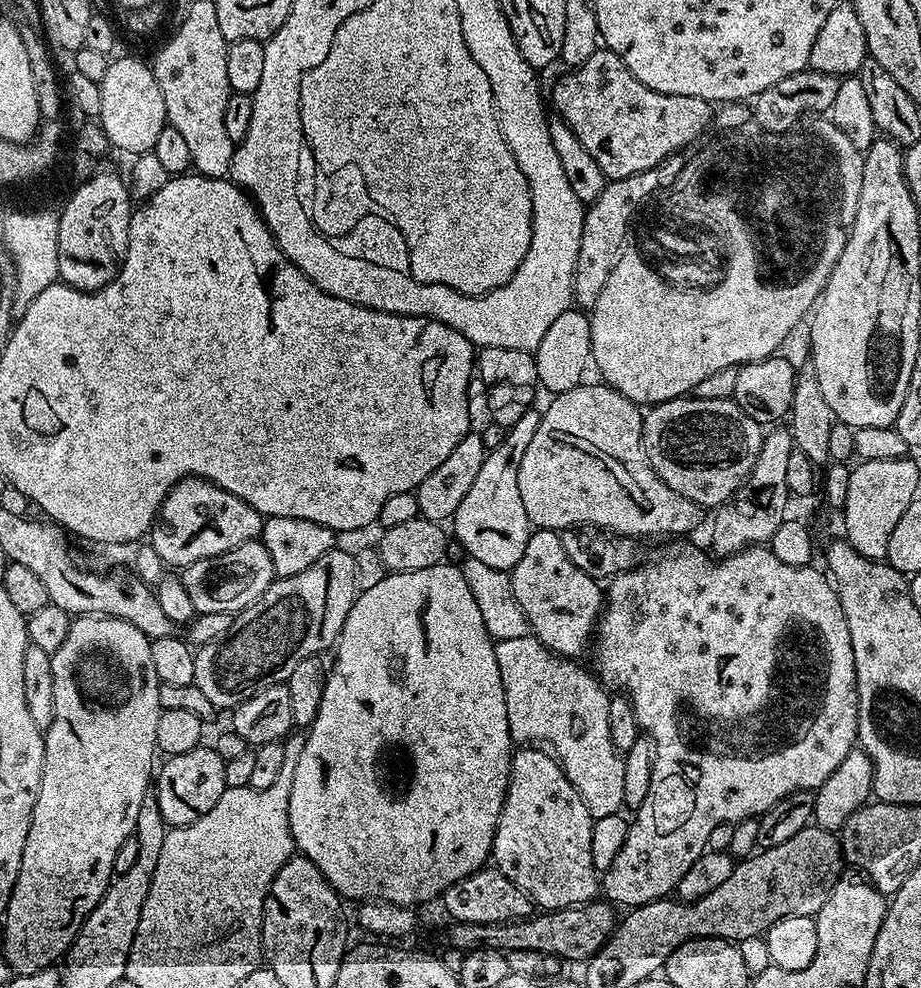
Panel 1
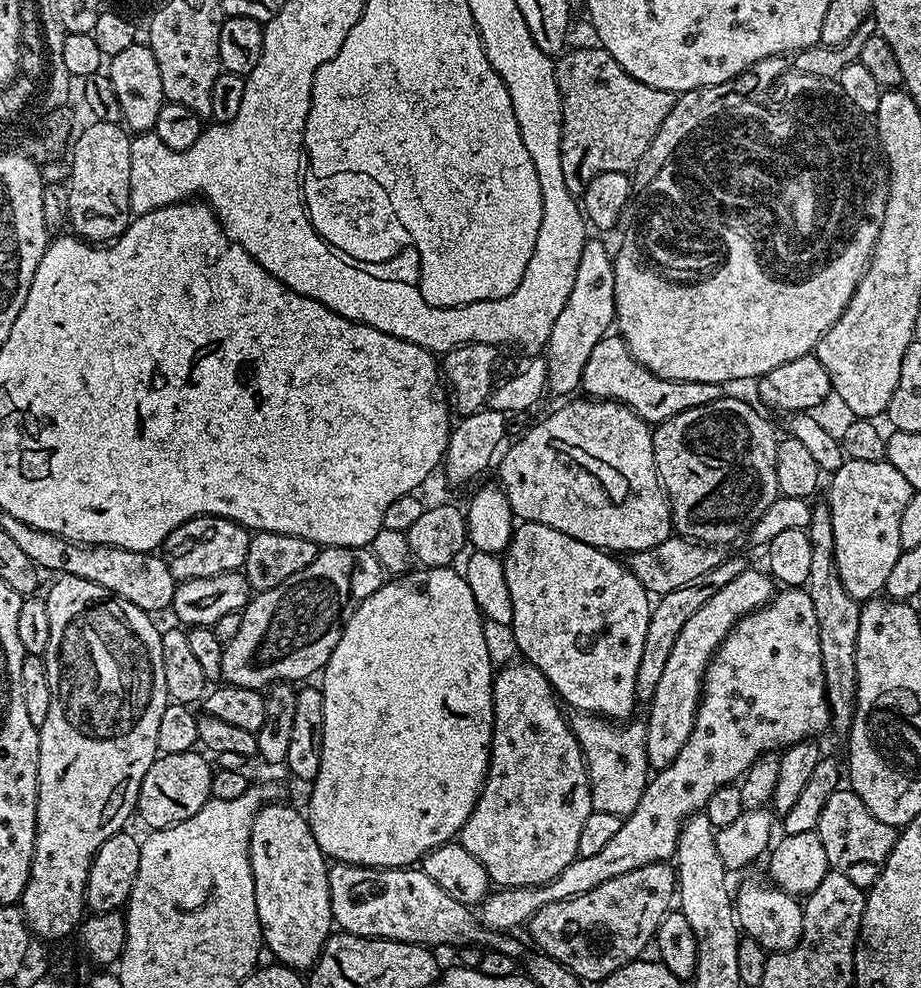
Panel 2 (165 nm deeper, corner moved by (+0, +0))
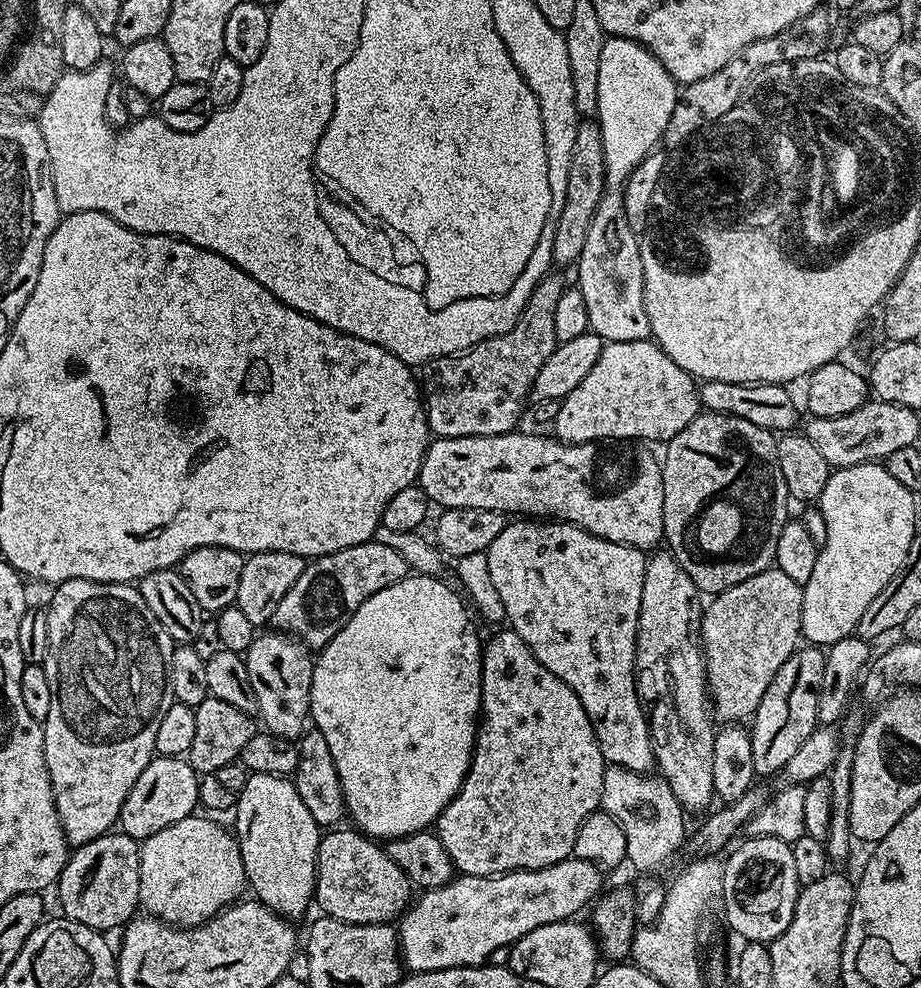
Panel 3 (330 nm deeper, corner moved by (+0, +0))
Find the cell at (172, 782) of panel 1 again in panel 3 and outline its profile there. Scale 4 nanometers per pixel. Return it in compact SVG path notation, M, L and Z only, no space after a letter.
M153 755L146 770L138 774L138 782L134 782L134 786L126 794L126 802L122 806L118 821L119 831L142 842L150 838L150 834L158 834L158 830L166 830L166 826L182 822L182 818L197 811L200 802L199 785L200 776L192 769L187 759Z

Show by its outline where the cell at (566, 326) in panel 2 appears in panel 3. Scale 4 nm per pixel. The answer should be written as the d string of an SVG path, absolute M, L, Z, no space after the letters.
M608 36L605 44L602 46L601 62L598 69L598 102L595 112L595 119L600 125L600 137L602 138L602 150L604 151L604 192L600 195L598 206L592 215L590 222L590 234L586 234L586 246L582 246L582 254L578 263L575 265L576 271L575 283L578 285L582 294L582 299L586 302L586 312L589 315L588 326L591 331L601 337L604 342L613 340L614 342L634 342L635 340L646 340L650 336L650 322L646 318L646 306L644 305L644 275L642 268L645 266L640 254L640 242L638 233L630 226L630 222L626 218L626 210L624 209L624 184L630 178L630 174L638 166L638 162L649 159L656 148L664 139L664 131L670 122L670 118L674 114L674 106L678 102L678 85L676 80L666 70L666 66L662 66L662 62L658 62L658 58L652 53L651 48L643 48L638 42L627 40L621 36Z

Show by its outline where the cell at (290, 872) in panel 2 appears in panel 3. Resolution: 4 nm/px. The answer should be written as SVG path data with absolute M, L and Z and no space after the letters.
M251 773L246 786L238 793L234 805L236 828L234 835L240 845L244 878L251 895L260 903L285 918L297 918L314 904L316 895L316 859L322 829L314 822L310 810L302 798L298 798L295 783L286 776L271 776L270 774Z

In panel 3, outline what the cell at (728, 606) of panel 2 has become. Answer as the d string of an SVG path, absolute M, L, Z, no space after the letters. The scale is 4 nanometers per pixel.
M773 566L762 570L762 574L754 574L754 578L746 578L746 582L730 586L730 590L715 593L709 600L712 601L709 604L707 601L702 608L700 642L704 649L704 673L708 676L710 704L717 721L744 722L756 715L758 702L762 702L762 694L766 694L766 686L770 686L774 674L778 674L780 667L801 647L804 589L794 582L794 578Z

